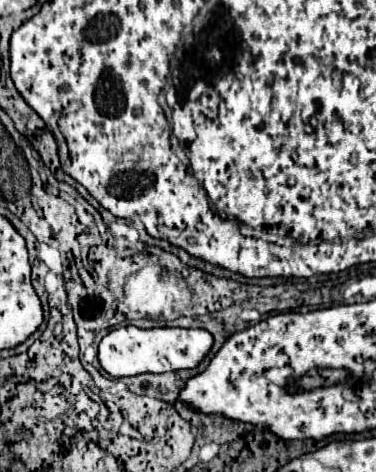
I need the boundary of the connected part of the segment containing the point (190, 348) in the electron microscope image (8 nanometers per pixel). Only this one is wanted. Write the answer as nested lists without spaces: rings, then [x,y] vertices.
[[[117,327],[99,343],[99,363],[113,377],[129,377],[141,373],[169,373],[179,369],[195,369],[213,347],[213,337],[205,329],[179,327]]]

